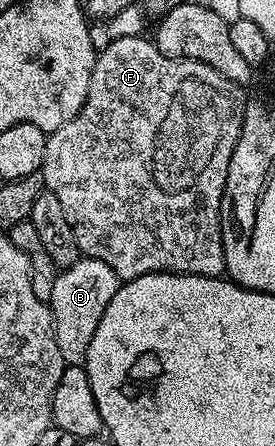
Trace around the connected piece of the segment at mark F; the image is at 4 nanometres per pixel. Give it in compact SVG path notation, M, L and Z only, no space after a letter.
M119 35L118 40L114 40L106 49L97 53L94 69L92 70L92 78L88 82L88 98L84 98L84 106L76 114L76 118L72 118L64 126L57 128L55 132L49 133L46 137L46 145L44 146L44 162L41 166L42 182L45 191L56 194L60 206L64 206L64 215L68 218L68 226L72 226L72 234L76 234L76 242L78 243L79 253L83 257L92 259L100 259L106 262L118 275L122 282L135 280L144 274L152 274L153 272L172 272L175 276L217 276L221 277L226 271L226 263L224 262L224 242L220 234L220 206L222 205L222 195L224 194L224 186L228 178L228 162L232 162L232 150L236 150L236 142L240 138L240 130L242 129L242 119L246 113L246 105L248 97L245 96L243 85L234 84L228 78L224 78L224 74L220 74L216 70L212 70L212 66L208 66L204 62L196 62L195 60L173 60L164 54L160 54L160 50L154 45L153 39L141 36L123 36Z

